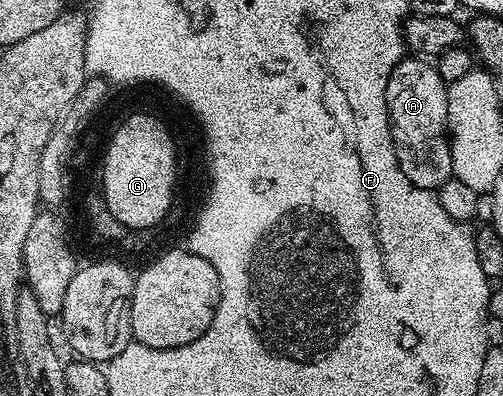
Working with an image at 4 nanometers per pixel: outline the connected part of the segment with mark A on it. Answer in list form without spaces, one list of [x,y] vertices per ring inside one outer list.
[[[406,58],[400,60],[387,82],[387,110],[389,111],[389,125],[395,146],[395,158],[399,158],[399,166],[407,178],[420,188],[436,190],[454,179],[451,166],[451,150],[449,149],[449,123],[447,122],[447,94],[446,82],[439,78],[436,67],[425,58]]]

